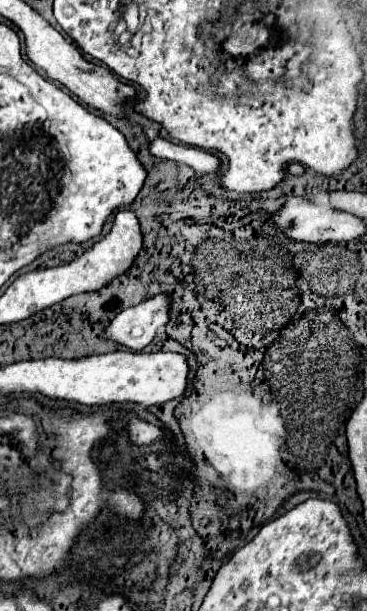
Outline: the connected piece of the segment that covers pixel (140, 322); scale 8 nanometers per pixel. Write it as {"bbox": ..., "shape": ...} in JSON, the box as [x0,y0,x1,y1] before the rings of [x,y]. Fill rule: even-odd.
{"bbox":[102,294,170,352],"shape":[[[158,294],[140,302],[140,306],[132,306],[122,310],[104,330],[102,338],[122,344],[134,352],[144,350],[156,332],[166,326],[168,320],[170,298],[166,294]]]}

